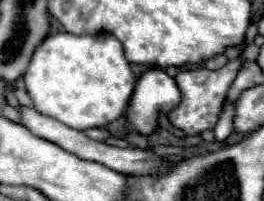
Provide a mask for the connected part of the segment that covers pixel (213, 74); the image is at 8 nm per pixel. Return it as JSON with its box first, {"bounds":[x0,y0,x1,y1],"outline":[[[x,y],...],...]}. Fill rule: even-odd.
{"bounds":[168,57,240,135],"outline":[[[240,57],[234,61],[228,61],[222,69],[218,71],[208,71],[208,69],[192,69],[192,71],[178,71],[178,75],[174,77],[178,83],[178,89],[182,93],[182,101],[180,105],[168,115],[170,123],[178,129],[182,129],[186,135],[200,135],[206,129],[214,129],[218,115],[222,111],[224,99],[226,99],[226,91],[230,89],[232,81],[236,79],[236,73],[240,69]]]}

